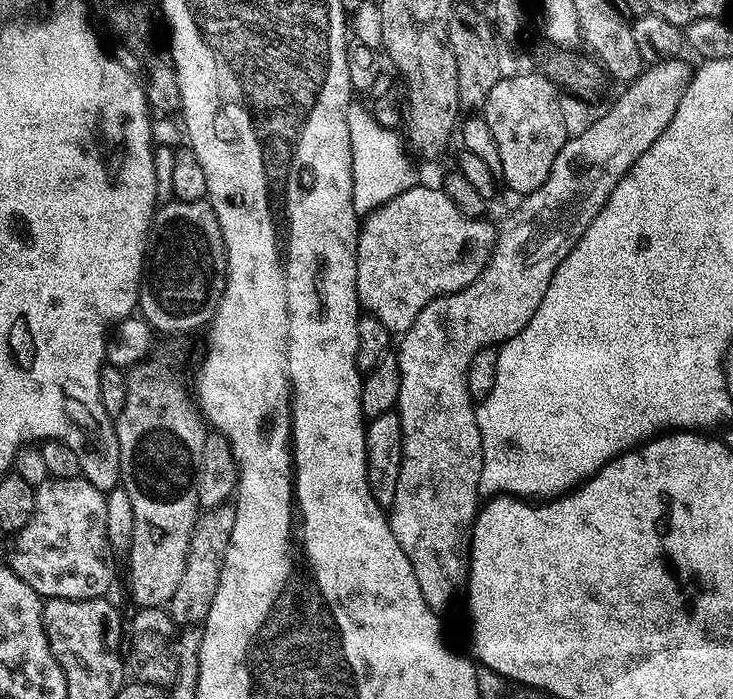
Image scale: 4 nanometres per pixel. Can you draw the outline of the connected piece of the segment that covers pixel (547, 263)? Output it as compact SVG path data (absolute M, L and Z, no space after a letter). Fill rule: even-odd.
M679 59L665 60L663 62L653 63L651 66L645 67L640 76L633 80L631 84L623 89L624 93L620 97L613 99L607 105L606 110L589 128L584 128L580 133L569 135L568 140L564 144L562 150L558 150L558 158L554 158L554 166L550 166L550 178L546 178L546 182L542 182L542 186L538 190L527 193L523 197L524 200L516 208L516 213L505 222L504 228L499 229L496 237L496 250L488 260L487 266L482 270L479 278L470 286L466 286L461 292L454 292L446 296L437 296L431 300L424 309L418 314L418 318L414 318L414 322L399 337L400 350L395 353L398 366L400 367L400 393L398 394L398 411L400 413L400 421L402 422L402 434L404 435L404 457L402 458L402 470L398 474L398 490L394 494L394 502L390 509L390 523L392 525L392 533L394 538L398 538L398 546L402 546L402 550L406 554L406 558L410 558L410 562L414 566L414 578L418 578L418 590L422 590L422 598L426 598L426 606L430 606L433 612L444 614L444 611L452 604L452 599L456 596L456 591L463 589L466 584L466 549L470 543L470 533L472 524L476 520L478 511L478 503L476 499L481 499L480 490L480 471L482 470L482 434L478 430L478 422L476 421L477 405L470 398L468 387L466 387L466 370L470 366L470 358L474 358L474 354L478 354L478 350L483 348L491 348L504 344L510 338L514 338L526 326L526 322L530 322L530 318L534 318L534 310L538 310L538 306L542 306L542 298L546 298L546 286L550 286L550 278L554 274L554 270L564 259L566 254L570 254L570 250L574 250L574 246L582 238L582 234L586 234L586 230L590 226L590 222L594 222L594 218L598 218L598 214L606 206L606 202L610 198L610 194L618 186L618 182L628 171L634 166L634 162L638 162L638 158L642 158L642 154L646 154L646 150L650 150L650 146L654 146L654 142L658 142L658 138L666 130L666 126L670 126L670 122L674 118L674 114L680 111L680 103L682 102L682 94L686 90L686 86L692 81L694 71L693 65L680 64Z

